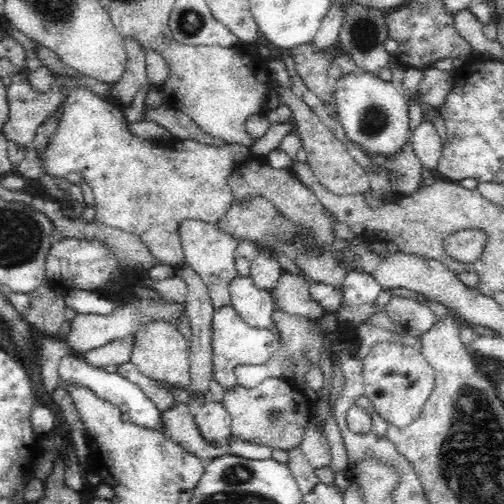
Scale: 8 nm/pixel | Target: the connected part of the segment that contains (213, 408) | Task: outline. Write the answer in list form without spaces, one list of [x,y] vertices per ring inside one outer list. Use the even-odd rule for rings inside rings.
[[[210,400],[204,406],[190,404],[190,412],[194,412],[196,424],[208,442],[222,446],[224,442],[232,438],[232,418],[226,412],[224,404],[214,402],[214,400]]]

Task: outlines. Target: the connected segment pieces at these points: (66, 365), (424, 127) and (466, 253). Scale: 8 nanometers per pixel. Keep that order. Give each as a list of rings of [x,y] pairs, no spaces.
[[[80,356],[78,358],[64,358],[62,364],[60,364],[60,382],[62,382],[64,388],[66,386],[68,388],[86,388],[92,394],[96,394],[98,400],[104,400],[104,402],[114,404],[116,408],[122,408],[122,414],[128,414],[130,422],[134,422],[136,426],[144,426],[144,428],[150,428],[150,430],[162,430],[164,432],[164,428],[160,424],[162,412],[146,400],[146,394],[138,386],[134,386],[128,380],[124,380],[122,376],[118,376],[118,372],[98,370],[98,368],[90,366],[88,362],[84,362]]]
[[[422,120],[422,124],[418,128],[414,128],[414,142],[412,144],[414,144],[416,156],[422,160],[422,166],[436,174],[436,168],[438,168],[444,148],[442,148],[440,136],[434,128],[434,122]]]
[[[462,230],[444,240],[446,252],[464,264],[472,264],[482,256],[486,234],[482,230]]]

